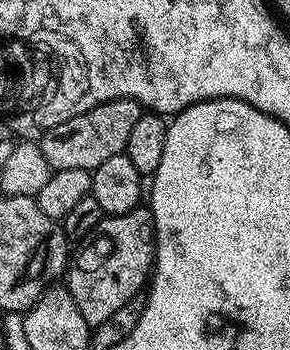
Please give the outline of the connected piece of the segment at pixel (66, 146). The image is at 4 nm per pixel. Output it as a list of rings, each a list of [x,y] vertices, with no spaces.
[[[128,99],[109,101],[92,107],[92,111],[84,115],[76,115],[64,123],[56,123],[56,127],[41,130],[37,138],[38,146],[44,159],[48,159],[51,170],[88,169],[93,171],[96,167],[100,167],[100,163],[112,159],[112,155],[125,153],[128,135],[132,132],[135,123],[141,119],[143,112],[141,105]]]

